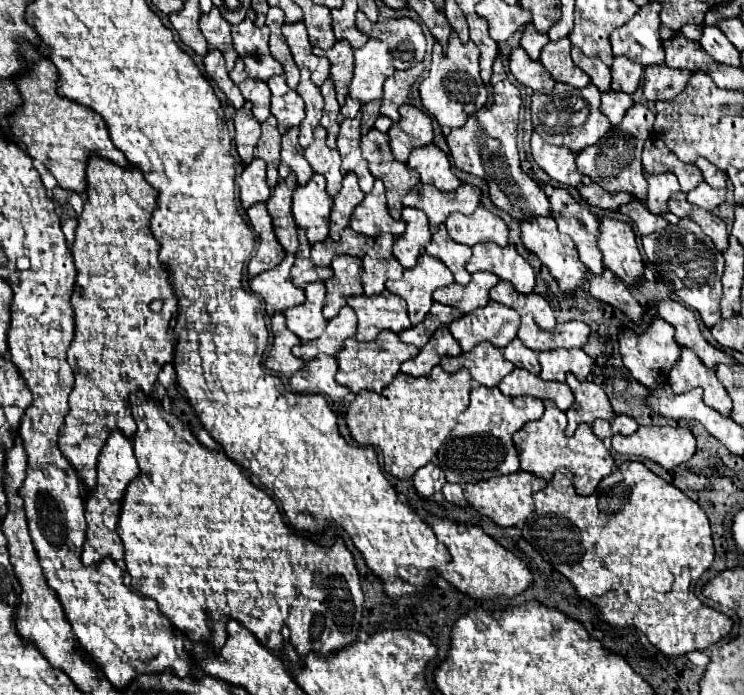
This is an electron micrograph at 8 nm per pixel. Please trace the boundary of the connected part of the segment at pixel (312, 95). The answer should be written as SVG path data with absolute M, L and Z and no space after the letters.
M307 69L301 71L301 81L297 91L301 93L303 101L305 101L305 119L301 123L301 145L307 145L313 137L313 129L319 125L321 113L323 113L323 97L317 85L311 83Z

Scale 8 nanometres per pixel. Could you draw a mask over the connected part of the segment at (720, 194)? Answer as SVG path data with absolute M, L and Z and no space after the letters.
M701 181L693 191L687 193L687 201L707 211L715 211L725 201L725 189L713 189L705 181Z

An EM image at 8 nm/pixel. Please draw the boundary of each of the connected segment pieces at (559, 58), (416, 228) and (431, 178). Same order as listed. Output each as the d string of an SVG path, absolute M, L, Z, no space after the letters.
M559 39L555 43L553 41L547 43L541 51L539 61L543 63L543 67L551 73L551 77L555 81L569 83L573 87L587 87L589 85L589 77L571 59L569 39Z
M403 207L401 219L407 225L407 233L395 241L393 257L405 269L411 269L417 263L417 257L423 253L423 247L431 241L431 231L429 231L427 215L419 209Z
M433 143L425 145L425 149L415 149L415 153L411 153L407 161L407 167L419 173L421 183L435 185L437 189L443 189L443 191L451 191L461 183L453 175L447 155Z

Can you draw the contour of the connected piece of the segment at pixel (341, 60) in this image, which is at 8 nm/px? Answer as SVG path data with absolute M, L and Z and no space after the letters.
M337 41L331 49L313 49L317 57L327 57L331 63L331 79L335 81L337 89L337 101L339 105L345 103L345 97L349 93L349 85L353 79L353 49L347 45L347 41Z

